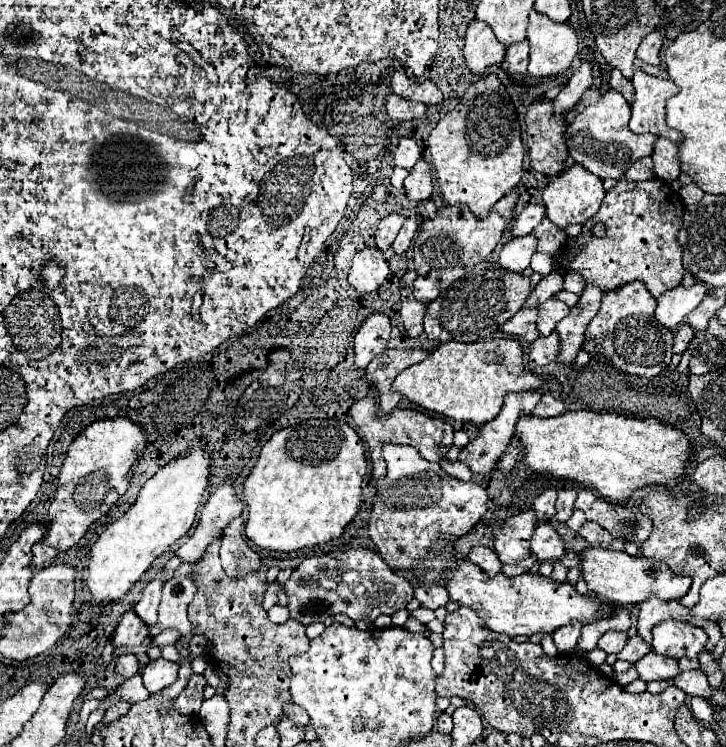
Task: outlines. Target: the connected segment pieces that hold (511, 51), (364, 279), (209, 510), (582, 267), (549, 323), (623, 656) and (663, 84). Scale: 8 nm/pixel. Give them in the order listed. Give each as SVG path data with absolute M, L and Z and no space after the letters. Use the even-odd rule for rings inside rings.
M524 40L522 44L512 44L506 48L506 64L508 72L512 74L524 74L528 66L528 42Z
M364 248L352 258L348 282L358 292L374 292L388 278L388 262L378 248Z
M230 484L220 486L206 502L200 522L190 534L190 538L180 546L178 558L182 562L200 562L208 544L222 536L226 526L242 512L242 502L236 498Z
M660 178L634 184L618 180L618 184L606 192L594 220L586 220L582 224L582 234L572 238L572 244L582 248L578 252L566 248L566 274L580 272L586 284L594 284L602 292L640 280L654 298L660 298L664 292L680 286L684 276L682 250L676 240L676 234L682 228L682 216L682 198L668 182ZM594 222L608 226L606 236L598 242L594 242L594 236L590 234Z
M550 298L544 304L540 304L538 306L538 316L536 316L536 326L538 326L540 336L548 336L554 330L554 326L562 318L566 318L568 314L570 314L570 308L560 300Z
M634 634L626 640L626 646L618 652L618 658L620 660L628 660L630 664L634 664L636 660L640 660L644 654L650 652L650 646L642 640L640 634Z
M634 70L632 84L636 88L636 100L632 104L632 118L628 124L630 130L636 134L650 132L672 142L682 140L682 134L674 128L668 128L664 120L664 104L678 92L676 84L666 78L650 76L644 70Z

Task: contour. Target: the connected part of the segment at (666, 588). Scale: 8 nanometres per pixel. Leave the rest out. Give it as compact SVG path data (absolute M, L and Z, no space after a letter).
M590 546L580 552L580 574L588 584L588 590L606 602L616 602L624 606L642 604L648 598L660 600L680 600L688 588L688 576L676 576L670 568L654 558L646 556L628 556L626 552L608 550L602 546Z

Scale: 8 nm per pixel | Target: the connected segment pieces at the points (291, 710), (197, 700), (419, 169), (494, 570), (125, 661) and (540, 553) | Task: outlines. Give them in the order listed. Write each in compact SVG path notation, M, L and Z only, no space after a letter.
M288 702L288 704L284 704L282 710L284 710L284 716L290 718L294 724L298 724L298 726L308 726L308 716L306 716L306 712L304 712L298 704Z
M194 674L194 676L190 678L188 686L180 692L180 696L178 696L176 700L172 700L174 710L178 710L178 712L184 714L184 716L196 714L198 708L202 706L202 702L204 702L204 694L202 694L204 686L206 686L204 676L202 676L202 674Z
M424 158L418 160L418 164L410 170L410 174L404 180L404 190L410 200L428 200L432 196L434 184L432 184L432 170L426 164Z
M474 546L474 548L470 550L470 554L468 554L468 560L474 562L476 566L480 566L482 572L484 572L486 576L490 576L490 578L502 572L502 562L500 562L498 556L496 556L490 548L486 548L486 546Z
M122 652L116 658L116 670L124 676L124 678L132 678L138 672L138 660L132 652Z
M542 522L536 526L532 534L532 554L536 556L538 562L560 560L566 554L564 544L556 530L550 526L550 522Z

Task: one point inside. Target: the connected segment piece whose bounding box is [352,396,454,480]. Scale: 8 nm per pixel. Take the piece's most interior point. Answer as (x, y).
(432, 437)

